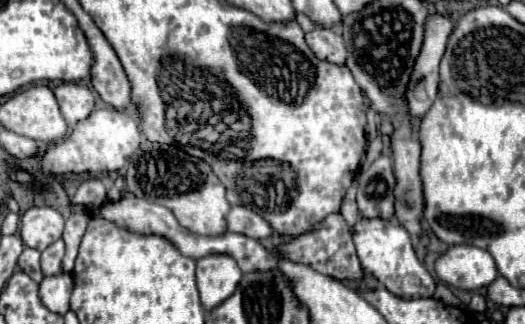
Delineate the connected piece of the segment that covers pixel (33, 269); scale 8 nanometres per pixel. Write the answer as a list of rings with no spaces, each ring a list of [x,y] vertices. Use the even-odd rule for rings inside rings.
[[[24,248],[24,252],[18,258],[18,266],[22,272],[26,272],[34,282],[40,282],[44,278],[40,272],[40,252],[32,248]]]

